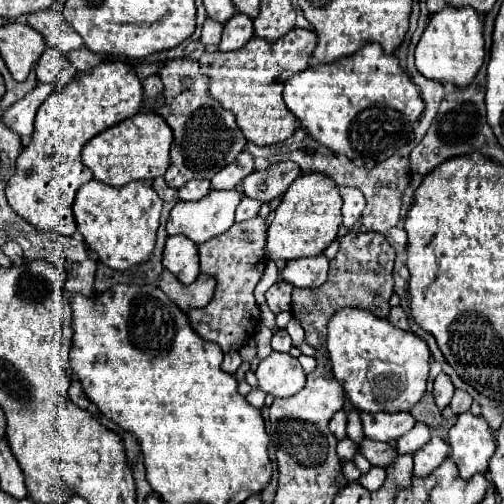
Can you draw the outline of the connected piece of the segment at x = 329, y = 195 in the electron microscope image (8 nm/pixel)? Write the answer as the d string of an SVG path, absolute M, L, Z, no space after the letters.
M303 173L295 179L285 195L281 197L279 207L275 209L269 229L267 229L267 257L269 259L299 259L315 257L327 249L327 245L337 237L341 225L341 193L337 183L325 173Z

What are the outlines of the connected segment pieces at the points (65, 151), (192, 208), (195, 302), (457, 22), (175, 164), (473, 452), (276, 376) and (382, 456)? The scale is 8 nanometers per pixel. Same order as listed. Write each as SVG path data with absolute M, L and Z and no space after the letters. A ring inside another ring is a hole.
M121 61L101 63L91 71L79 73L69 85L53 91L41 103L31 143L19 153L15 171L7 181L5 193L11 207L41 231L73 235L77 231L71 211L75 193L83 183L93 179L81 161L81 147L103 129L139 113L141 101L143 85L135 71Z
M211 189L201 201L195 201L195 203L179 201L169 213L167 235L185 235L187 239L191 239L197 245L205 243L217 235L223 235L235 223L235 209L237 209L239 201L241 201L241 193L235 189L231 189L231 191Z
M163 271L163 279L161 279L161 291L169 295L169 299L179 305L185 313L205 307L215 291L215 279L211 275L199 275L195 279L195 283L191 285L183 285L175 275L171 275L169 271Z
M451 7L437 11L431 15L427 29L423 31L417 47L415 47L415 65L417 69L435 81L451 81L457 87L465 87L473 81L479 67L485 59L485 39L483 39L483 23L479 13L473 7Z
M193 59L167 61L159 71L159 77L165 85L165 103L157 107L155 113L159 113L173 129L173 145L169 151L171 163L163 175L165 183L173 189L181 189L183 183L189 183L191 179L211 179L219 169L233 163L247 143L233 113L209 97L209 79L199 73L199 65ZM183 77L191 79L189 89L181 83Z
M465 411L457 417L449 429L451 459L459 467L463 479L471 479L475 473L485 473L489 459L495 453L493 431L481 415Z
M273 351L265 361L259 363L257 371L259 389L275 397L291 397L305 387L305 373L295 357L289 353Z
M365 439L361 443L359 453L363 453L367 461L375 467L389 467L397 457L397 451L389 443L375 443L371 439Z

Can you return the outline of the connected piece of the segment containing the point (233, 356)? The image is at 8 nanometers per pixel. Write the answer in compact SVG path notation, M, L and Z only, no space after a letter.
M237 351L225 353L225 359L223 359L223 371L227 371L227 373L235 373L239 365L241 365L241 357L239 357Z

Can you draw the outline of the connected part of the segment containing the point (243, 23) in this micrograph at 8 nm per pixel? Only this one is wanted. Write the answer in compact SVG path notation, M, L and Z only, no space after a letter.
M235 13L223 25L223 37L221 37L221 43L219 43L219 51L237 51L251 37L253 37L253 21L243 13Z

